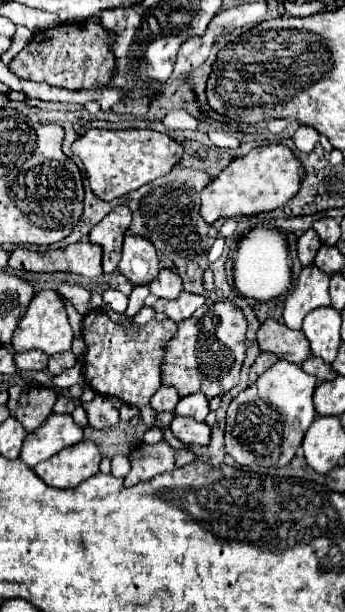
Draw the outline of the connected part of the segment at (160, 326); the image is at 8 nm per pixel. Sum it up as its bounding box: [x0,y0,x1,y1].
[83,310,177,428]

